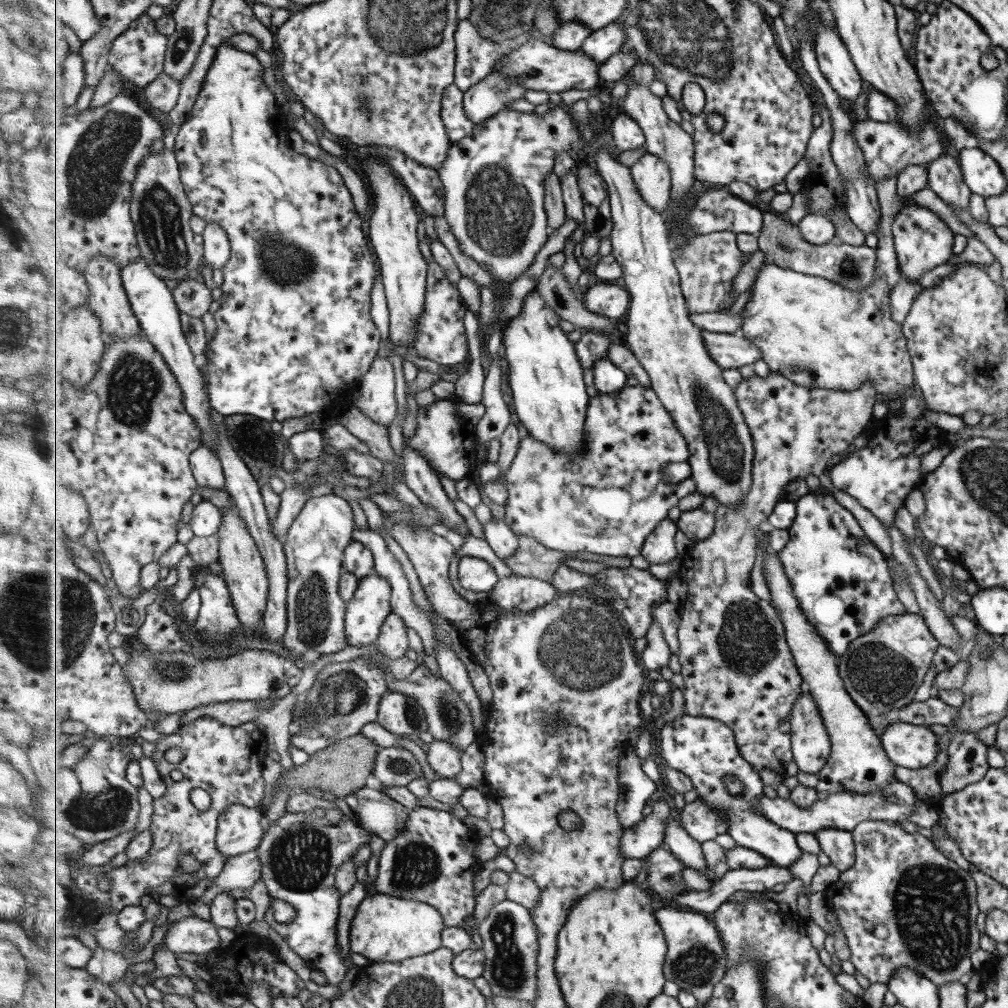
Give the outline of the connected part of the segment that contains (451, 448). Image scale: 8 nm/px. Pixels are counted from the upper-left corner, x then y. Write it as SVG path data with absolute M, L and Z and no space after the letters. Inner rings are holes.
M456 396L449 399L435 399L429 408L419 408L415 416L417 422L415 436L404 438L404 443L429 460L435 472L445 474L454 482L465 478L469 480L479 456L476 444L477 433L455 409L456 400L458 400Z

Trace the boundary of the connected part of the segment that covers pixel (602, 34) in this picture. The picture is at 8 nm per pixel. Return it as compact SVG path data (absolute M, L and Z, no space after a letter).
M613 22L608 27L593 31L581 49L588 52L597 63L609 60L615 52L621 51L621 46L627 42L627 30L623 24Z

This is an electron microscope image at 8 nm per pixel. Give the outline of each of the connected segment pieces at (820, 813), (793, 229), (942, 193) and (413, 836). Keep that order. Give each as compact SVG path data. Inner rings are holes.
M899 781L886 784L880 791L871 793L854 793L853 791L841 791L841 793L833 793L821 799L815 799L813 805L809 807L801 807L790 796L788 799L776 797L768 798L763 795L761 799L757 799L757 808L775 824L781 828L789 829L799 835L804 832L813 833L821 828L839 828L850 832L853 827L864 820L884 820L900 824L907 820L907 816L913 814L913 808L917 804L917 796L909 787Z
M764 209L763 226L758 235L760 251L764 253L767 262L774 263L780 268L792 269L794 272L808 273L835 281L853 292L860 292L864 286L872 282L876 250L867 246L849 246L836 240L825 244L814 245L803 237L798 224L789 222L785 215L771 213Z
M941 153L926 164L926 187L947 206L968 209L971 192L963 182L961 169L953 156Z
M425 806L407 811L408 819L396 837L385 842L378 858L376 890L432 904L441 911L446 927L456 927L473 916L476 906L475 848L481 836L451 812Z

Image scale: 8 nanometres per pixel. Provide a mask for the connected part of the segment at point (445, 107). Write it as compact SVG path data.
M455 84L447 86L441 100L441 117L454 141L463 140L475 130L475 121L465 113L464 92Z

